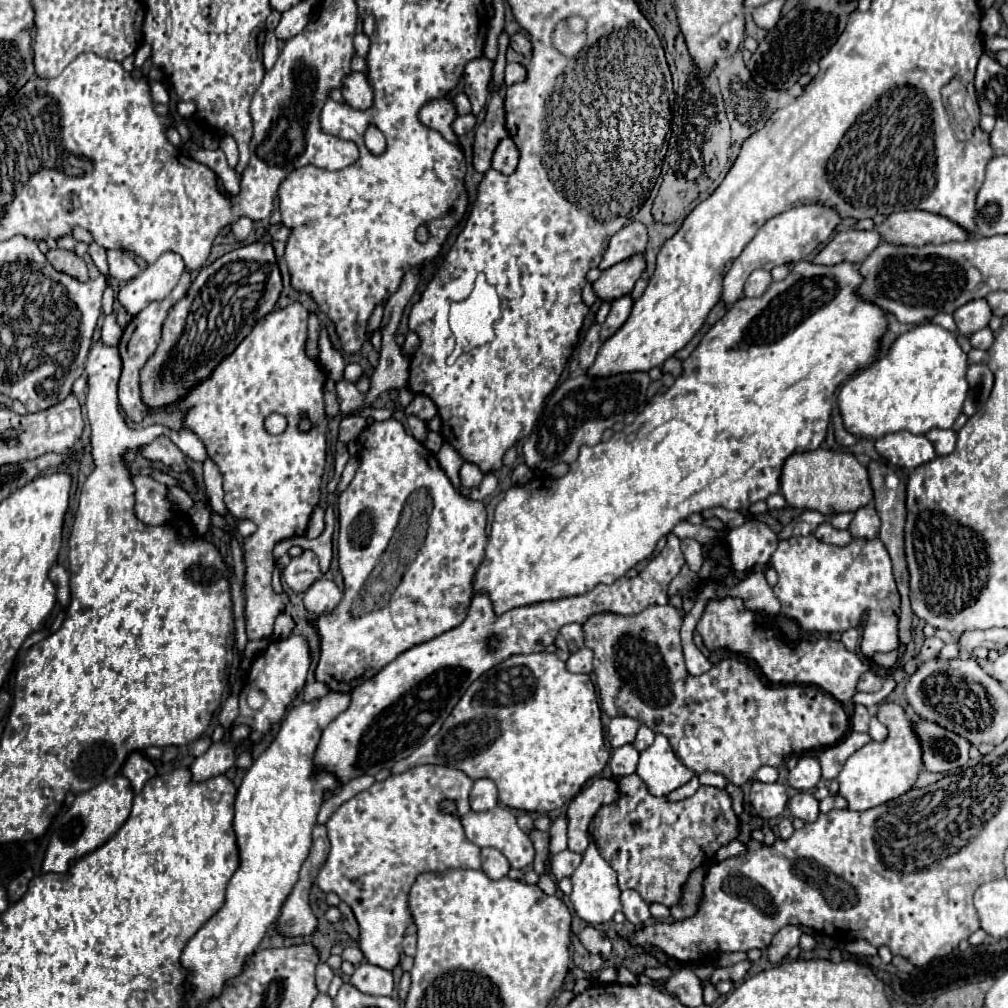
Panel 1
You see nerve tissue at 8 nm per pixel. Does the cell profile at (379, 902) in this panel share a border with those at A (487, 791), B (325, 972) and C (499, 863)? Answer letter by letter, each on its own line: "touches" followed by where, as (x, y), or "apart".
A: touches (468, 796)
B: apart
C: touches (480, 858)

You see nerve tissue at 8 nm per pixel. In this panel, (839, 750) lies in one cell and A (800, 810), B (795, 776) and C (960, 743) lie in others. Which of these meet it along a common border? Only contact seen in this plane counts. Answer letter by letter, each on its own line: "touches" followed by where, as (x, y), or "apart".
A: apart
B: touches (820, 767)
C: apart

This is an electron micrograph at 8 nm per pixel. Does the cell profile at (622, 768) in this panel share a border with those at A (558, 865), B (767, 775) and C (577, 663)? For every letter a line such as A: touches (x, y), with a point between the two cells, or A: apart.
A: apart
B: apart
C: apart

